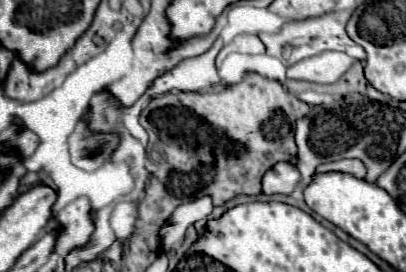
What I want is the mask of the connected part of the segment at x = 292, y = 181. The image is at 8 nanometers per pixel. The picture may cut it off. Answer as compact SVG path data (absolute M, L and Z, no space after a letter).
M279 163L273 169L269 169L263 177L263 193L265 195L289 195L295 191L299 183L299 171L291 163Z

